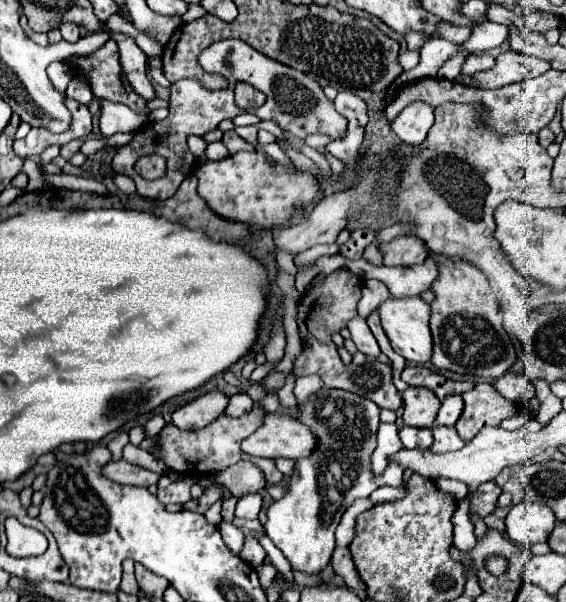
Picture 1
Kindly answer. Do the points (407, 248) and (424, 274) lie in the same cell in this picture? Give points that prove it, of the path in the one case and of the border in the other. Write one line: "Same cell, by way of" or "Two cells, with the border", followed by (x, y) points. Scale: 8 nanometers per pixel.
Two cells, with the border (383, 265), (389, 267), (420, 265), (425, 262), (425, 259), (430, 254)

